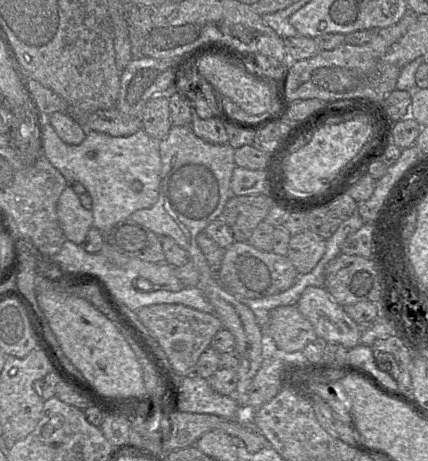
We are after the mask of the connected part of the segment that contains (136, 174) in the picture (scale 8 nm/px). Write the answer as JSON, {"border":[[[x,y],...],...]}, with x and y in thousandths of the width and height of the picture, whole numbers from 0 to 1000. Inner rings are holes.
{"border":[[[107,265],[103,275],[103,338],[157,395],[189,397],[215,432],[217,492],[236,503],[255,501],[276,482],[299,475],[320,456],[360,445],[369,432],[376,393],[374,306],[327,280],[301,295],[266,297],[224,284],[201,284],[199,302],[182,315],[152,312]]]}

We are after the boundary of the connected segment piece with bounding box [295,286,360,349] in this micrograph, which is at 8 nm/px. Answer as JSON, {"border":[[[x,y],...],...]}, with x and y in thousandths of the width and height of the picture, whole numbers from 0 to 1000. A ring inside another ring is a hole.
{"border":[[[717,623],[692,657],[699,677],[729,703],[741,733],[808,755],[841,746],[836,703],[752,623]]]}

